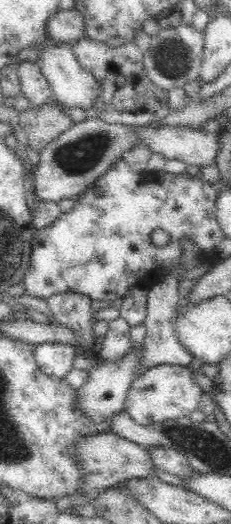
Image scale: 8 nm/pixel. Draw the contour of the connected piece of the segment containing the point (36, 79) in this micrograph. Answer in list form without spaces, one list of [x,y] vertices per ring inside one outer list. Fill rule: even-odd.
[[[25,60],[20,61],[16,68],[22,95],[29,99],[30,108],[41,107],[49,103],[52,97],[52,87],[43,76],[41,66],[37,62]]]

